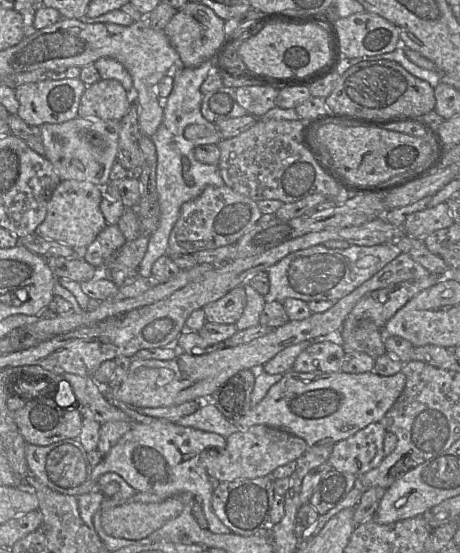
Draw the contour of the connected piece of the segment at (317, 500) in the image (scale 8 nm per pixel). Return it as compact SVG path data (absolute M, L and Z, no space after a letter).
M333 469L322 477L309 503L319 515L325 514L345 498L356 480L353 474Z

